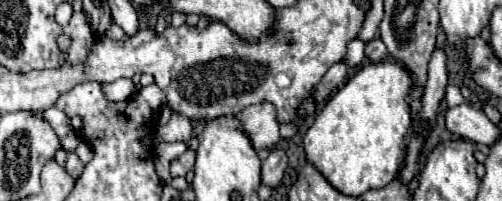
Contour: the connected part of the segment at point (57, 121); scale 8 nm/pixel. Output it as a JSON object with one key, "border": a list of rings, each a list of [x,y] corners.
{"border":[[[51,106],[51,108],[41,110],[39,114],[41,114],[41,118],[45,118],[45,122],[49,122],[49,124],[53,126],[53,130],[55,130],[55,134],[57,134],[59,138],[63,138],[63,136],[69,134],[69,130],[71,130],[71,120],[69,120],[67,114],[61,112],[59,108]]]}

